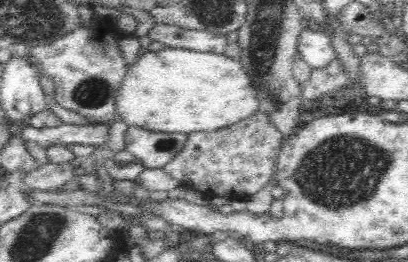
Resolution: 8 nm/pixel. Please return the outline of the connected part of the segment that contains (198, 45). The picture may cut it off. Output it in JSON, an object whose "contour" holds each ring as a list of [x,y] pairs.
{"contour":[[[155,23],[148,34],[154,47],[174,47],[203,53],[222,54],[228,44],[224,34],[206,30],[186,30],[170,23]]]}

